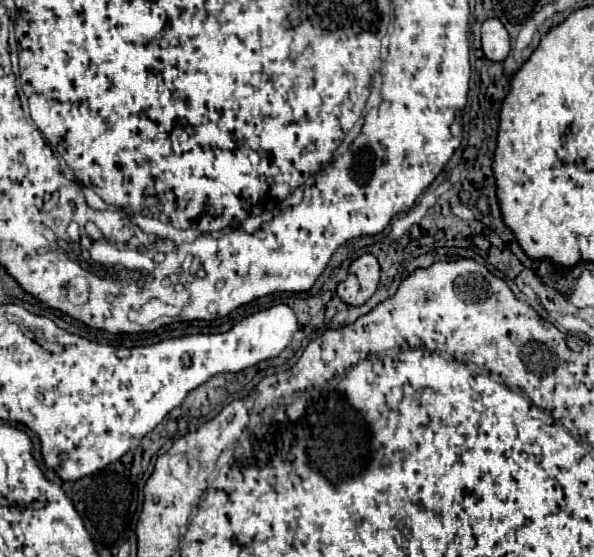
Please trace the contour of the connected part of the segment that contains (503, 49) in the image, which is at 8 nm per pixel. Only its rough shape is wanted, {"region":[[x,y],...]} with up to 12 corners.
{"region":[[497,18],[481,26],[485,56],[505,60],[511,50],[509,34]]}

